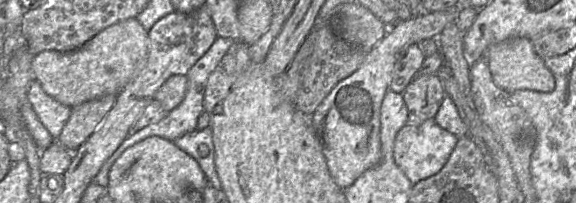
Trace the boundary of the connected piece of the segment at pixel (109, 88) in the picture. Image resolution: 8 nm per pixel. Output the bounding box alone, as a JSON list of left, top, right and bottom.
[34,18,149,108]

